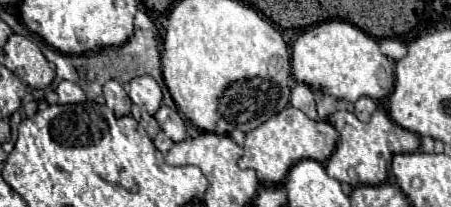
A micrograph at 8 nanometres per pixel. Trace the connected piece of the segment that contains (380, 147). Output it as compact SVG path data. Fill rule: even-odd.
M337 111L331 121L341 139L335 153L327 159L325 169L329 177L341 183L349 183L351 187L383 183L387 179L387 167L395 153L413 153L419 149L419 137L393 123L393 119L383 111L375 111L367 123L359 121L349 111Z

